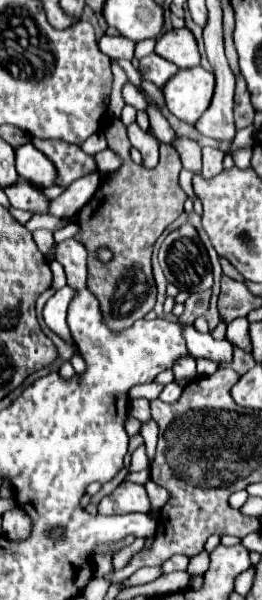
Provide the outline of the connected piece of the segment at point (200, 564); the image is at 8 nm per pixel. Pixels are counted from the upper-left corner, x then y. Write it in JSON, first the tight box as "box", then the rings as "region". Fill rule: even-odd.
{"box":[188,552,210,576],"region":[[[200,552],[198,556],[190,558],[190,564],[188,564],[188,574],[190,576],[198,576],[198,574],[204,574],[208,570],[208,564],[210,564],[210,556],[208,552]]]}

